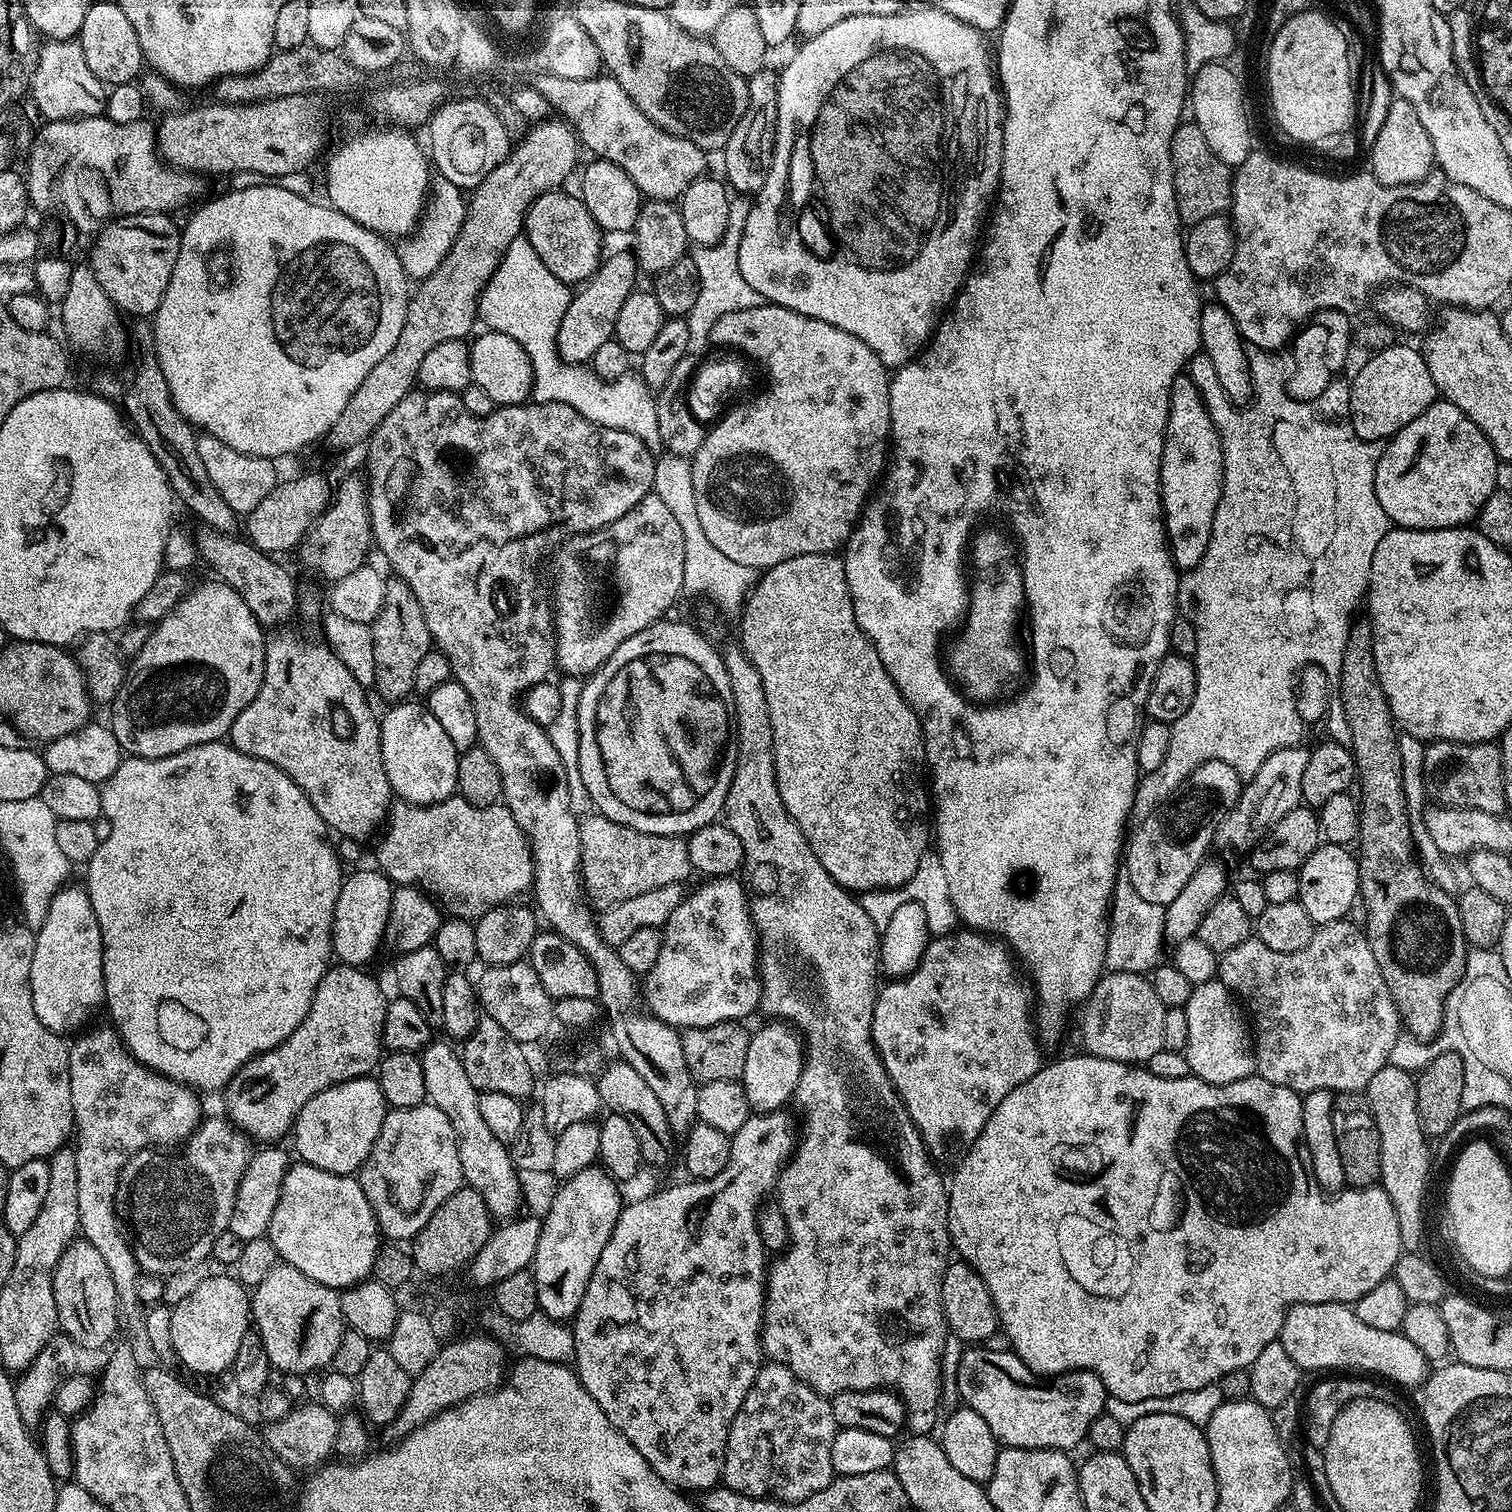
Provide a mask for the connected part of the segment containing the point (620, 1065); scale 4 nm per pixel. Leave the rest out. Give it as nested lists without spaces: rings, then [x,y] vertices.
[[[615,1062],[601,1076],[595,1077],[596,1089],[600,1095],[600,1103],[611,1115],[626,1118],[630,1126],[634,1126],[634,1134],[638,1134],[640,1159],[645,1165],[653,1164],[660,1168],[672,1156],[672,1139],[674,1133],[668,1125],[668,1115],[662,1110],[662,1104],[654,1095],[654,1090],[638,1078],[634,1066],[623,1062]]]

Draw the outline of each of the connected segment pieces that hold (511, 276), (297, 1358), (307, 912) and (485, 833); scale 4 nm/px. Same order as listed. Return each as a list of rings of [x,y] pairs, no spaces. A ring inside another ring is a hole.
[[[521,234],[510,242],[500,265],[480,292],[478,316],[483,327],[504,332],[514,338],[530,358],[532,394],[535,403],[562,402],[574,406],[586,419],[607,428],[626,430],[634,434],[653,454],[662,448],[653,389],[639,374],[625,374],[606,380],[584,364],[566,364],[556,345],[562,314],[570,306],[574,292],[538,258],[538,250],[530,246],[528,237]]]
[[[278,1262],[251,1293],[250,1303],[251,1323],[262,1338],[266,1358],[275,1371],[277,1368],[288,1376],[308,1376],[331,1365],[334,1353],[338,1351],[338,1342],[342,1342],[346,1331],[337,1289],[322,1286],[322,1282],[306,1278],[302,1270]]]
[[[213,742],[211,744],[190,746],[178,754],[170,754],[166,758],[154,758],[151,760],[150,758],[128,756],[121,759],[118,770],[114,770],[112,777],[104,781],[100,788],[100,797],[102,798],[102,816],[105,821],[108,819],[109,832],[108,836],[106,832],[106,835],[101,839],[94,858],[90,858],[90,862],[86,865],[86,872],[88,872],[86,887],[88,897],[90,898],[90,906],[94,906],[94,914],[98,918],[98,926],[102,930],[102,946],[104,947],[104,1004],[106,1009],[108,1008],[109,1014],[112,1015],[113,1021],[111,1020],[111,1023],[116,1031],[119,1032],[120,1039],[124,1041],[124,1047],[128,1049],[129,1054],[150,1070],[160,1072],[161,1075],[168,1076],[180,1084],[186,1084],[189,1088],[199,1090],[201,1093],[216,1092],[219,1088],[220,1091],[227,1089],[232,1077],[245,1064],[250,1063],[255,1056],[261,1056],[263,1052],[274,1050],[286,1038],[290,1038],[290,1034],[294,1034],[294,1030],[298,1030],[302,1018],[306,1018],[306,1014],[310,1010],[312,999],[318,990],[318,982],[322,982],[322,978],[330,967],[328,956],[330,960],[330,957],[333,955],[332,919],[334,918],[334,906],[338,902],[338,894],[340,893],[340,885],[342,883],[342,871],[340,872],[342,861],[334,844],[328,841],[330,830],[322,822],[318,810],[314,810],[314,806],[306,793],[286,773],[278,770],[278,766],[274,766],[270,762],[262,762],[250,754],[242,754],[228,742]]]
[[[453,794],[450,799],[437,804],[396,802],[391,805],[386,824],[389,827],[388,832],[379,833],[380,845],[376,848],[379,871],[393,885],[423,890],[438,901],[439,907],[445,913],[448,911],[449,917],[469,922],[481,920],[492,908],[499,908],[502,904],[523,897],[527,888],[529,891],[533,887],[532,845],[528,843],[528,837],[524,835],[518,822],[514,822],[514,814],[510,814],[503,803],[477,808],[459,794]]]

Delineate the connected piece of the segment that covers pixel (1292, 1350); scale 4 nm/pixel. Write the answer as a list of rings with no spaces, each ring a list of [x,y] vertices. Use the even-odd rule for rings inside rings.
[[[1294,1304],[1284,1314],[1278,1342],[1301,1370],[1308,1368],[1353,1368],[1356,1374],[1385,1376],[1412,1388],[1423,1385],[1430,1361],[1406,1338],[1390,1330],[1374,1330],[1358,1319],[1355,1307],[1346,1304]]]

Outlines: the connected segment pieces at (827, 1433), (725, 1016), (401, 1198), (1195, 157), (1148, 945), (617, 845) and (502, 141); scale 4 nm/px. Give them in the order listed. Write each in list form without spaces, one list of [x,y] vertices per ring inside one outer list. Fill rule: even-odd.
[[[775,1362],[761,1363],[756,1380],[750,1386],[750,1390],[746,1394],[746,1398],[742,1402],[742,1406],[738,1410],[738,1414],[734,1414],[732,1425],[728,1431],[728,1441],[726,1442],[726,1454],[724,1455],[724,1474],[722,1484],[725,1488],[733,1488],[735,1492],[741,1492],[747,1496],[762,1496],[765,1498],[775,1498],[778,1500],[805,1500],[810,1498],[810,1494],[818,1494],[818,1490],[822,1490],[834,1479],[832,1471],[832,1463],[830,1462],[830,1446],[834,1442],[838,1431],[838,1426],[834,1422],[834,1414],[832,1413],[832,1401],[829,1397],[823,1396],[821,1392],[816,1392],[802,1378],[795,1376],[786,1366]]]
[[[718,876],[704,882],[701,888],[696,888],[687,893],[680,905],[670,914],[670,918],[662,925],[662,935],[660,938],[660,950],[656,954],[654,966],[643,977],[642,980],[642,1000],[648,1003],[647,1011],[651,1015],[657,1016],[662,1022],[666,1022],[670,1027],[683,1030],[685,1028],[697,1028],[698,1026],[714,1026],[715,1024],[727,1024],[729,1022],[740,1022],[753,1011],[757,1011],[760,1003],[761,977],[758,975],[758,937],[756,927],[752,924],[752,914],[750,911],[750,900],[746,895],[746,888],[743,883],[739,884],[739,879],[731,876]]]
[[[427,1102],[414,1106],[413,1108],[394,1108],[385,1112],[382,1130],[378,1134],[378,1138],[366,1158],[366,1162],[360,1167],[358,1179],[362,1190],[366,1194],[366,1198],[370,1202],[372,1213],[376,1215],[376,1225],[380,1228],[381,1233],[383,1233],[387,1239],[389,1236],[389,1238],[392,1239],[389,1241],[392,1242],[411,1241],[412,1237],[418,1234],[418,1230],[422,1230],[422,1226],[426,1226],[426,1222],[430,1222],[430,1214],[434,1214],[434,1210],[438,1210],[438,1206],[442,1206],[442,1202],[446,1202],[446,1198],[450,1198],[450,1194],[454,1194],[464,1184],[462,1162],[458,1158],[458,1142],[454,1134],[454,1126],[450,1126],[450,1118],[446,1118],[446,1114],[442,1114],[442,1110],[438,1110],[433,1104]]]
[[[1181,122],[1174,130],[1172,169],[1178,214],[1185,225],[1191,226],[1202,222],[1202,218],[1210,218],[1229,211],[1234,187],[1233,169],[1226,162],[1220,161],[1217,154],[1210,150],[1194,122]]]
[[[1127,878],[1117,879],[1108,913],[1108,937],[1104,955],[1104,966],[1108,972],[1148,974],[1161,963],[1160,946],[1165,941],[1164,909],[1165,905],[1146,902],[1146,898],[1141,898]]]
[[[599,814],[589,815],[580,825],[582,892],[597,909],[603,910],[614,902],[638,898],[638,894],[687,881],[687,876],[693,872],[688,843],[681,837],[646,834]]]
[[[484,98],[445,100],[432,113],[432,118],[426,125],[426,131],[428,131],[429,140],[427,143],[430,145],[430,160],[435,171],[443,179],[454,182],[454,186],[462,190],[469,187],[468,180],[478,182],[486,174],[490,174],[490,170],[494,170],[494,166],[502,163],[510,151],[510,139],[506,127]]]

